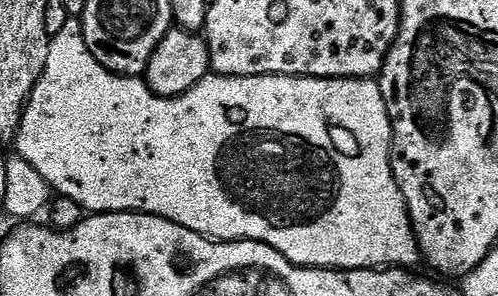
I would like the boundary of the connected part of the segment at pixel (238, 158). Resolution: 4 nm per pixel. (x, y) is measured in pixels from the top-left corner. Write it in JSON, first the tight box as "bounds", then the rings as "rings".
{"bounds":[16,17,420,270],"rings":[[[70,17],[64,24],[64,28],[60,28],[60,32],[53,34],[50,39],[48,64],[44,64],[44,72],[35,84],[30,97],[26,100],[22,111],[22,123],[18,125],[16,131],[17,142],[16,154],[26,160],[47,181],[51,191],[72,200],[81,210],[90,214],[151,214],[152,216],[160,216],[164,220],[172,220],[172,224],[180,224],[192,232],[203,234],[206,238],[212,238],[220,242],[263,242],[272,248],[276,248],[276,252],[284,255],[294,266],[309,266],[324,270],[380,270],[383,268],[414,268],[414,265],[420,262],[420,251],[418,241],[414,235],[414,225],[410,222],[410,213],[406,207],[406,201],[396,184],[396,176],[392,172],[390,153],[394,147],[394,133],[388,116],[388,108],[382,95],[381,85],[377,81],[368,78],[296,78],[289,74],[265,74],[264,76],[252,76],[251,78],[225,78],[222,74],[211,72],[206,75],[204,80],[200,80],[200,84],[196,84],[188,92],[184,92],[175,98],[161,98],[159,94],[151,92],[149,86],[141,77],[114,74],[108,68],[100,65],[92,56],[92,52],[88,52],[88,44],[82,35],[81,17]]]}

